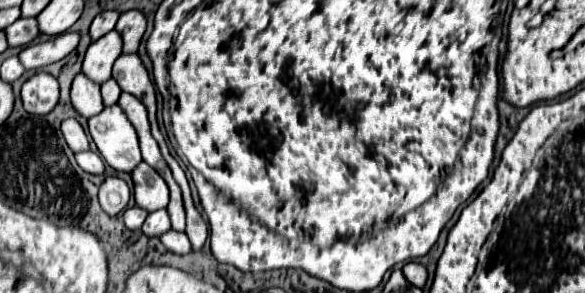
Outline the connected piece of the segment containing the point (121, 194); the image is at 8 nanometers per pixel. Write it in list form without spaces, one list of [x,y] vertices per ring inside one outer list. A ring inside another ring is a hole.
[[[106,177],[106,181],[100,185],[100,193],[98,193],[100,205],[102,209],[110,215],[116,217],[118,213],[122,213],[128,205],[130,199],[130,187],[124,179],[120,177]]]

